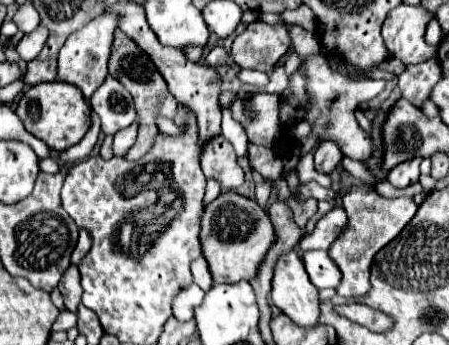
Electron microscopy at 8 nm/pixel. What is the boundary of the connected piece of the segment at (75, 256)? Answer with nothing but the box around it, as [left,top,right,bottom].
[72,229,90,265]

